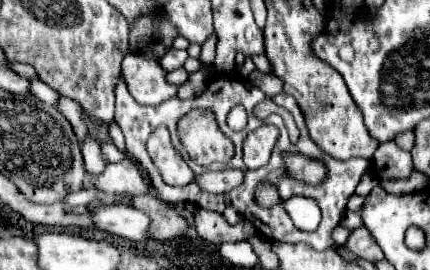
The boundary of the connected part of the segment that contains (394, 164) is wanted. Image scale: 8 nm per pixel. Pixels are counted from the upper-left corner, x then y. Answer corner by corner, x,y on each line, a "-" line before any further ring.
394,141
378,145
374,153
374,167
380,177
408,177
414,169
410,153
396,147

